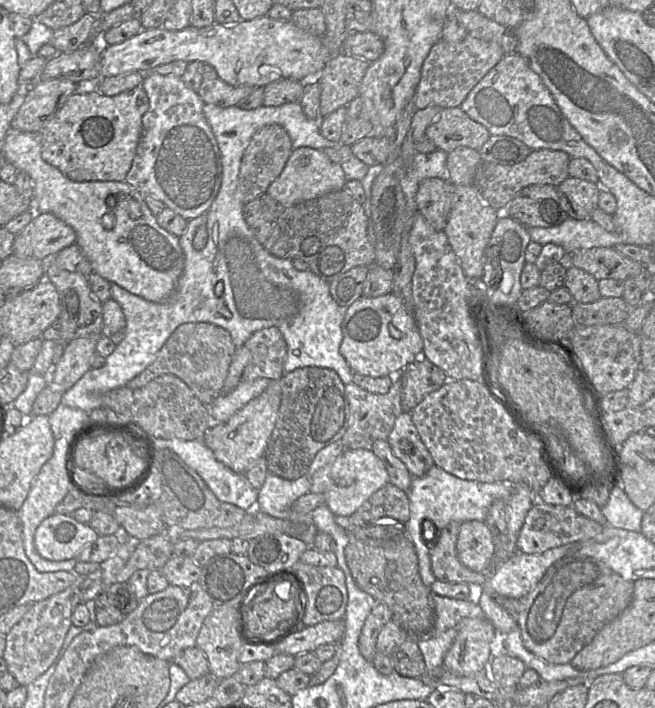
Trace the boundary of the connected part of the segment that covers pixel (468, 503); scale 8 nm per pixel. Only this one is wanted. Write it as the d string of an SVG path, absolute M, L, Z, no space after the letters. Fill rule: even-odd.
M434 465L422 477L413 477L406 492L410 502L410 518L406 535L411 539L418 557L419 574L423 583L430 586L437 580L431 569L430 545L438 539L439 531L452 522L463 523L471 520L485 521L488 509L496 499L505 502L512 493L512 483L485 483L458 478ZM424 521L424 531L422 530Z

